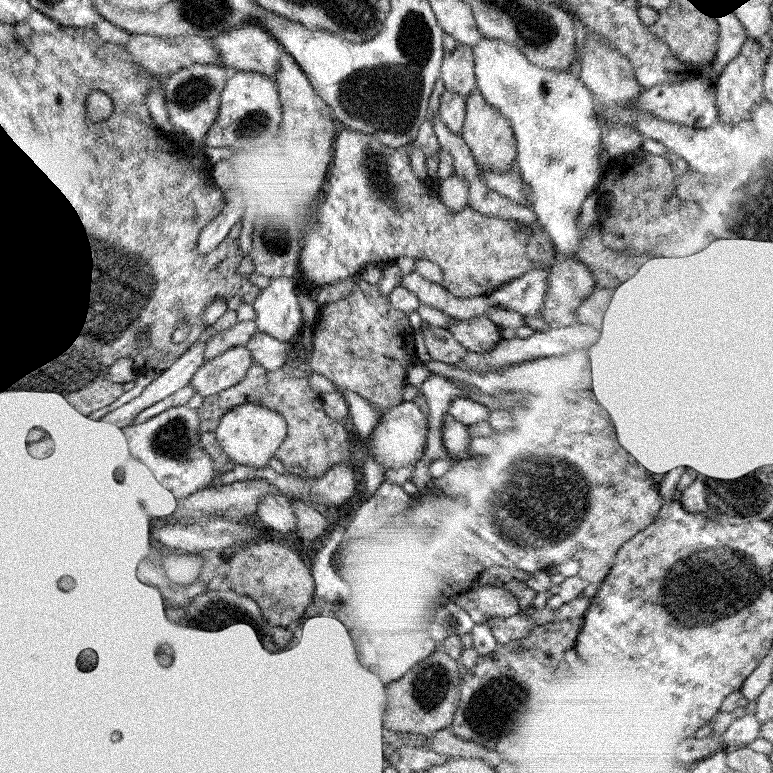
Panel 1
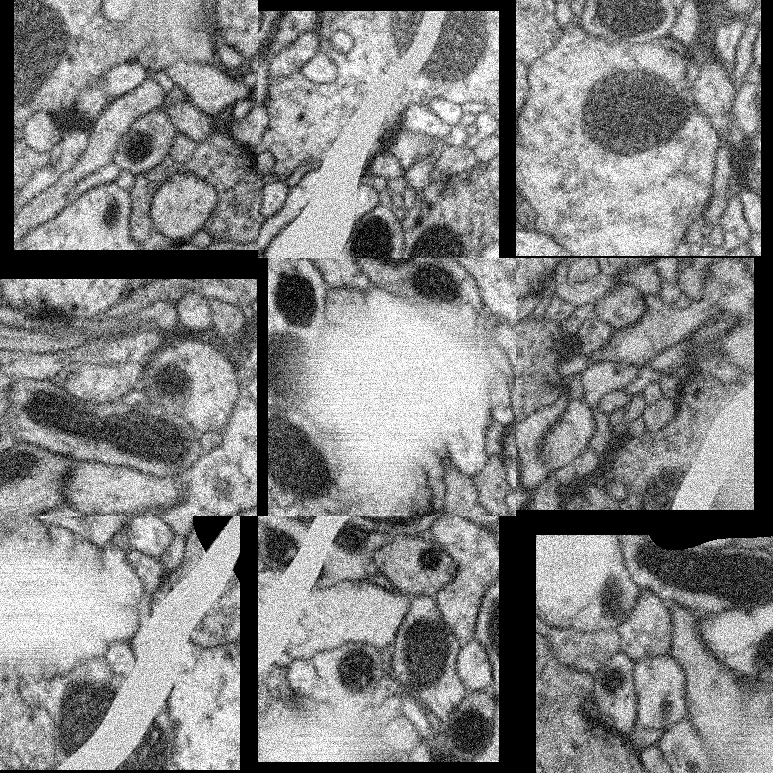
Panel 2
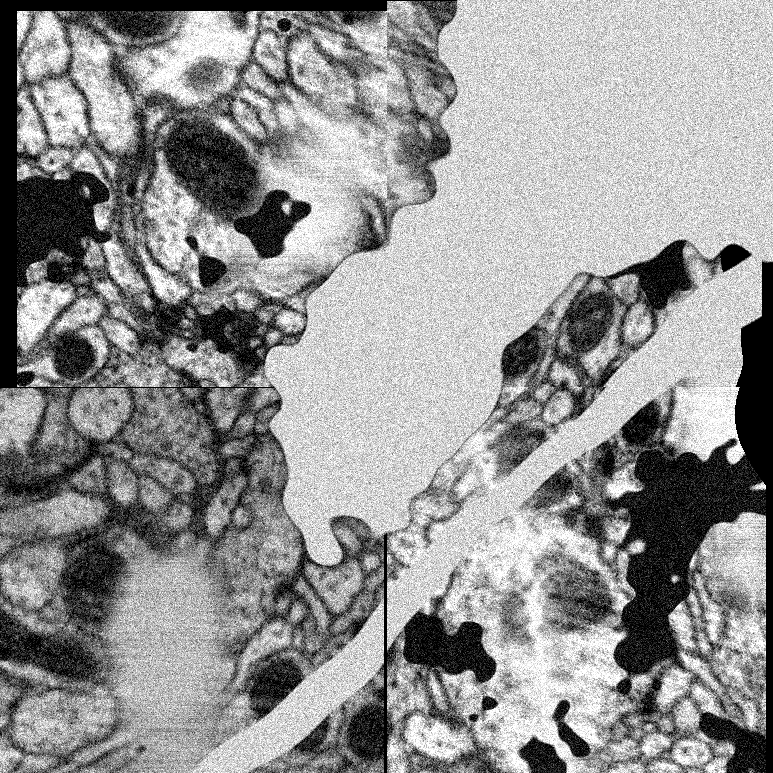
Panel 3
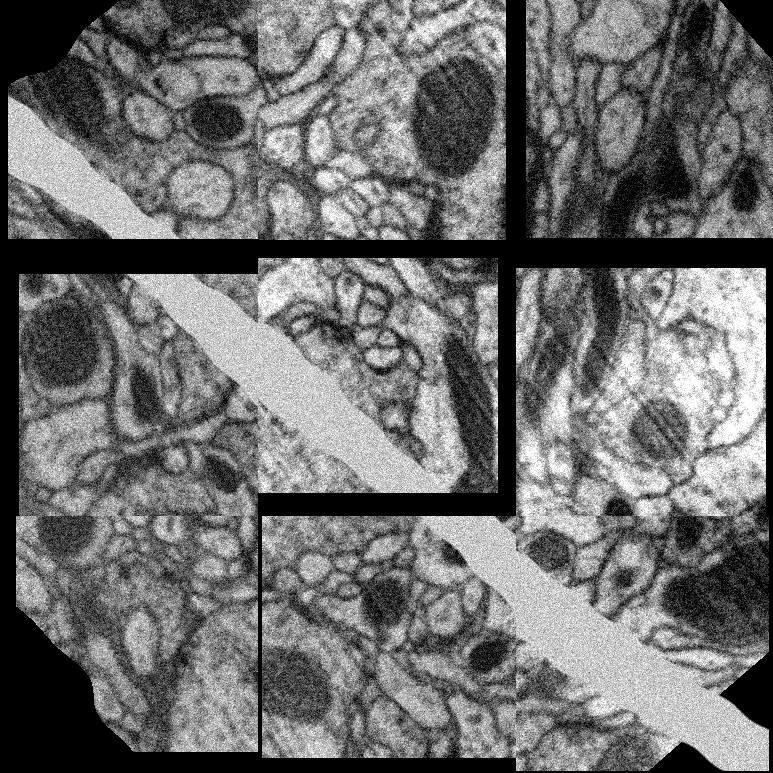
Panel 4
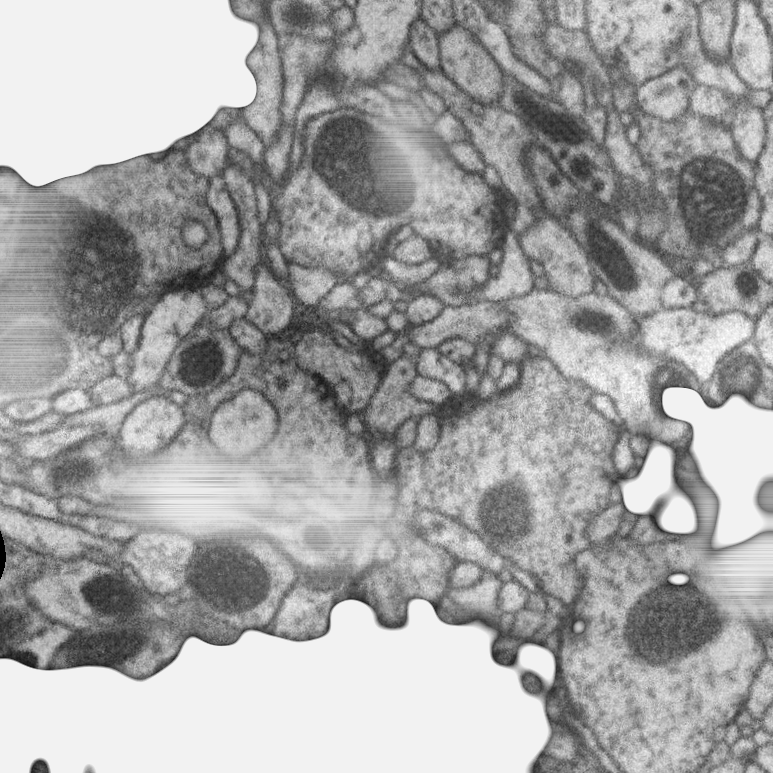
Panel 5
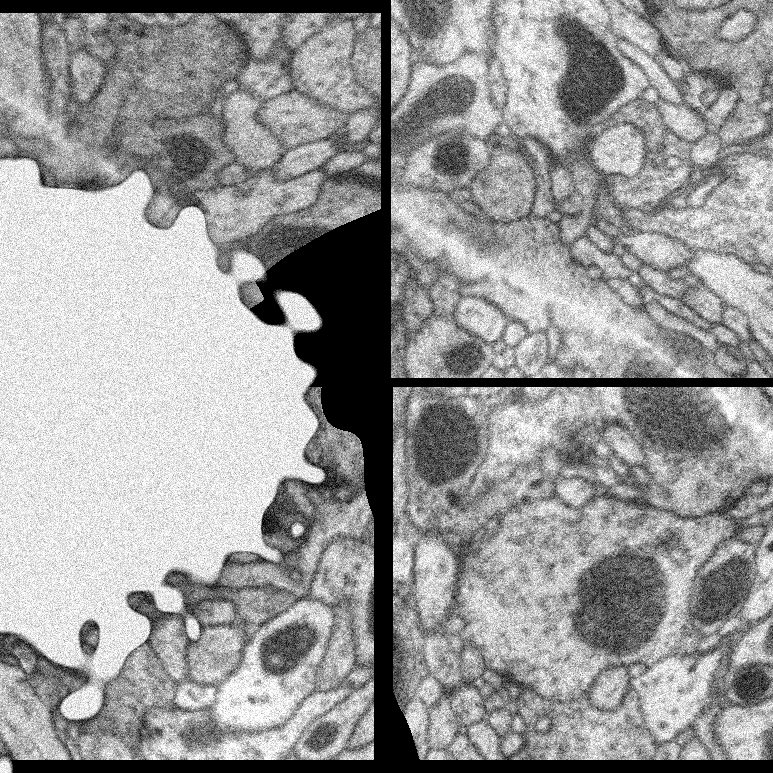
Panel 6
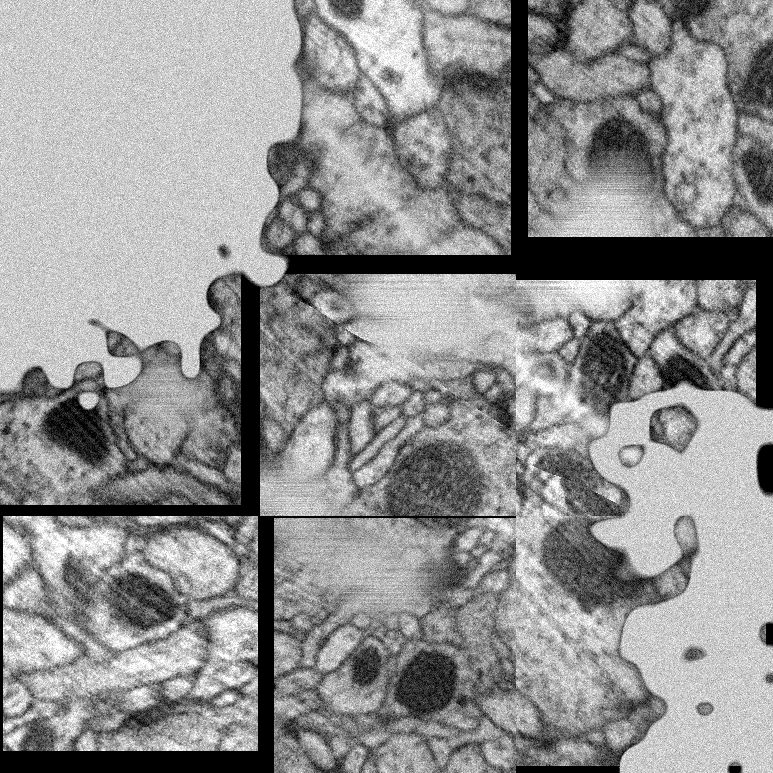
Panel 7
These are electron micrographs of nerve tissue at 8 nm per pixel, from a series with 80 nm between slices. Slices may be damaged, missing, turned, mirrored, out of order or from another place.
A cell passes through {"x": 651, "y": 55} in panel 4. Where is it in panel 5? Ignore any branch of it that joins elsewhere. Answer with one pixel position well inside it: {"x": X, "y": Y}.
{"x": 438, "y": 13}

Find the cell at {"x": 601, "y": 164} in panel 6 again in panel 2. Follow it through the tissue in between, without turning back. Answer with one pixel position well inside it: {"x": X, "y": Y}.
{"x": 180, "y": 208}

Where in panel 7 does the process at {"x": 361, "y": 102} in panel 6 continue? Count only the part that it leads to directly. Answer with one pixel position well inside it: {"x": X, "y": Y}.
{"x": 497, "y": 0}

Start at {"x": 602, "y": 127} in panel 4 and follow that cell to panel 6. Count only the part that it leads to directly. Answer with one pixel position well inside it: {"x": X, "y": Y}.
{"x": 216, "y": 650}

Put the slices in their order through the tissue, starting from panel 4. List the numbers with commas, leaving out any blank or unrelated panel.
4, 5, 3, 2, 1, 7, 6

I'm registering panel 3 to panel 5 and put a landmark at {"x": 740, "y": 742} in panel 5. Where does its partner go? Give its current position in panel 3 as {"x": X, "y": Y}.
{"x": 651, "y": 736}

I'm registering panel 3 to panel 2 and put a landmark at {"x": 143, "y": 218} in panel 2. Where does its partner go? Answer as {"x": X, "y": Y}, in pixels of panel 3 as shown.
{"x": 64, "y": 422}

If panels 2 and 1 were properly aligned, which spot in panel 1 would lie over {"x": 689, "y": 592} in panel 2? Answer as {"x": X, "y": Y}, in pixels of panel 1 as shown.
{"x": 289, "y": 7}

